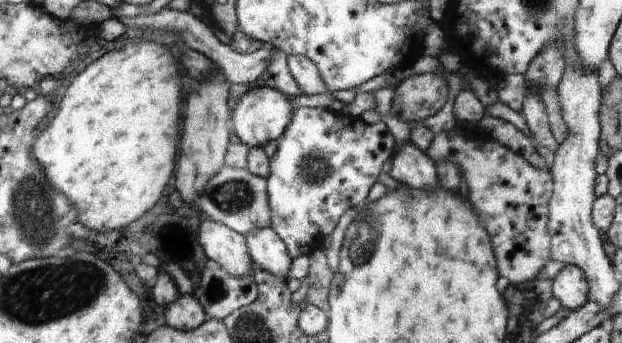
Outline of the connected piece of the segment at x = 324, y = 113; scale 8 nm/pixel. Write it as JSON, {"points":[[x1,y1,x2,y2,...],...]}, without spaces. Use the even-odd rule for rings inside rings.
{"points":[[299,107,292,124,284,136,277,140,277,150,271,158,271,176,267,179,268,202,272,209,272,231,285,243,293,260,301,255,310,257,325,247,329,233,335,229,339,217,349,209,365,201,369,189,379,177,379,167,394,153,395,139,385,123,363,125,361,118,339,111,319,107]]}

